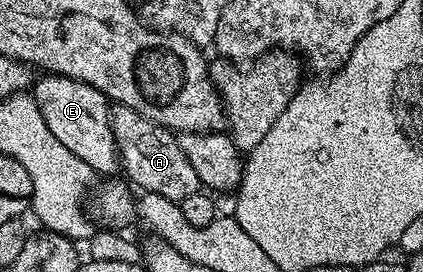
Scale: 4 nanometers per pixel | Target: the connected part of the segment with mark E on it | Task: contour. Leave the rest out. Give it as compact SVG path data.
M46 73L41 77L43 79L39 83L37 80L33 84L32 97L40 109L40 117L44 117L44 125L48 125L48 129L52 129L53 135L56 136L56 141L60 141L60 145L65 145L70 152L76 153L76 157L80 157L80 161L84 161L84 165L88 165L91 172L98 174L99 171L102 175L110 175L114 170L117 169L118 171L120 160L117 143L113 137L112 107L105 93L92 85L81 83L78 79L70 79L66 75Z

